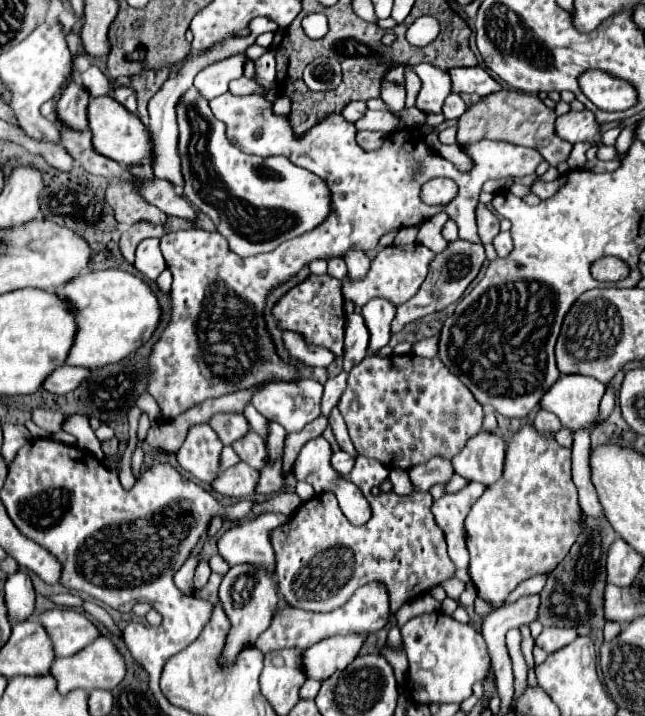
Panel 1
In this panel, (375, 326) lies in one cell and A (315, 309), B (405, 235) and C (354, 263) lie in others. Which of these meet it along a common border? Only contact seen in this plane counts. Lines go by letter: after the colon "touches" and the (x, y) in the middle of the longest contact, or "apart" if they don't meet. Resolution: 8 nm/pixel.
A: apart
B: apart
C: apart

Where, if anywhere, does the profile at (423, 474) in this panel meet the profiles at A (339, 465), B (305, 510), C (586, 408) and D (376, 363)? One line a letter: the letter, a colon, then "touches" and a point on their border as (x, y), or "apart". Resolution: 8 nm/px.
A: apart
B: touches (421, 491)
C: apart
D: touches (428, 460)

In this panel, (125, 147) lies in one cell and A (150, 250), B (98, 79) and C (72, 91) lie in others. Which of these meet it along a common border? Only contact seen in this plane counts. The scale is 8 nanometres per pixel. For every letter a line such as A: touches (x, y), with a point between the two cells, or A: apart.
A: apart
B: touches (100, 95)
C: touches (87, 114)

